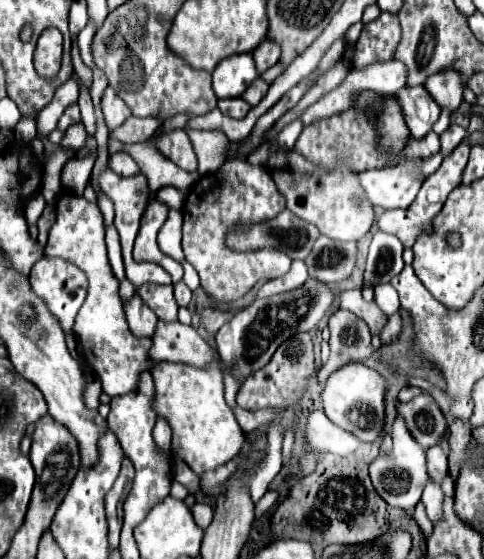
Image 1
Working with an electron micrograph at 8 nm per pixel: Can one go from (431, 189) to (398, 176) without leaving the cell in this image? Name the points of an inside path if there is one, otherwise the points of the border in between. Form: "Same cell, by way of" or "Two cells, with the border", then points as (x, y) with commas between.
Two cells, with the border (380, 211), (385, 209), (406, 209), (416, 199), (418, 192), (421, 190), (422, 184), (434, 172), (436, 172), (438, 168), (440, 168), (446, 156)

